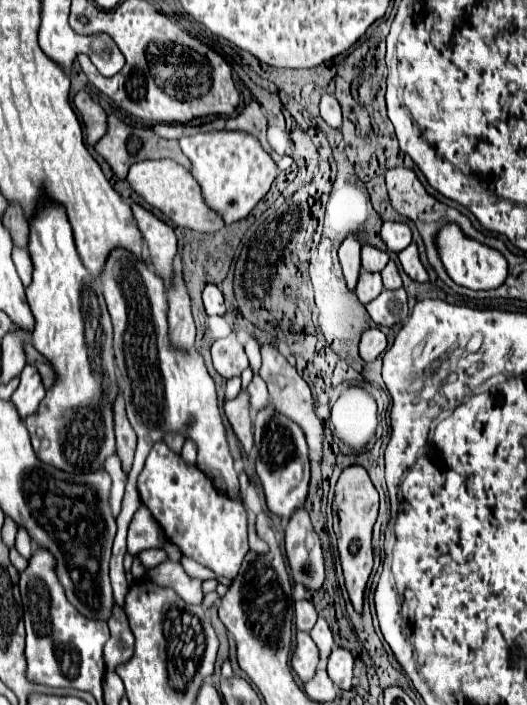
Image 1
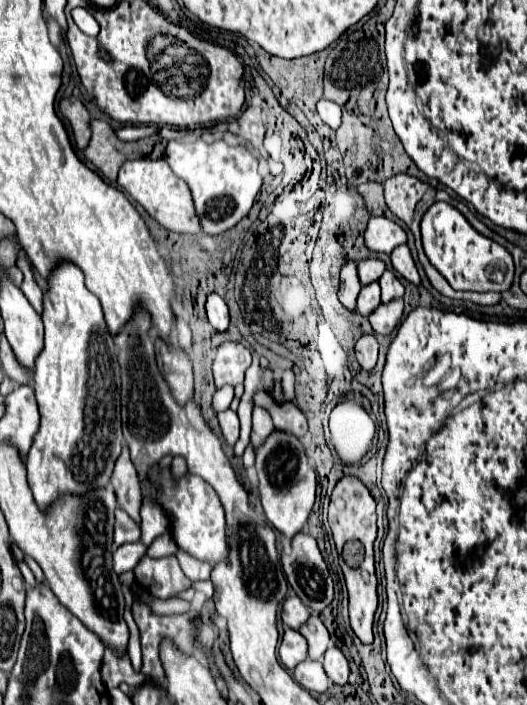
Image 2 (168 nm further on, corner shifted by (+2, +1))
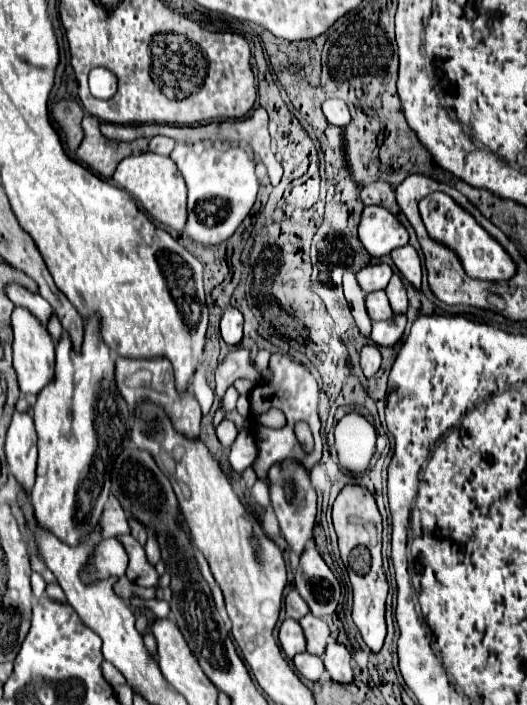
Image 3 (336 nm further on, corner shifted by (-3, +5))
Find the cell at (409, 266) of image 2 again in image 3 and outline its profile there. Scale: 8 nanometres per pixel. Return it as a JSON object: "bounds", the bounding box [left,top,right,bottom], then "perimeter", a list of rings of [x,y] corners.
{"bounds":[390,244,422,288],"perimeter":[[[406,244],[402,248],[396,248],[394,252],[390,252],[396,268],[400,270],[400,274],[412,282],[414,288],[420,288],[422,284],[422,266],[420,266],[420,258],[418,258],[418,252]]]}

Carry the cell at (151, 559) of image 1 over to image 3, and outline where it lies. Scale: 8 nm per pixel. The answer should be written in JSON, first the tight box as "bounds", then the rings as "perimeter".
{"bounds":[82,540,128,580],"perimeter":[[[102,540],[96,550],[94,550],[94,558],[92,558],[92,566],[94,572],[84,576],[82,580],[96,580],[96,578],[106,578],[106,576],[124,576],[126,566],[128,566],[128,554],[122,546],[120,540]]]}

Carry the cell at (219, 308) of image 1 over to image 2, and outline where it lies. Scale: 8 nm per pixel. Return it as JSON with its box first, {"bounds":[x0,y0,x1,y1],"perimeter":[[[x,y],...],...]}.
{"bounds":[207,294,229,332],"perimeter":[[[209,294],[209,298],[207,298],[207,316],[209,316],[211,326],[217,332],[227,330],[227,326],[229,326],[229,308],[227,308],[227,304],[221,296]]]}

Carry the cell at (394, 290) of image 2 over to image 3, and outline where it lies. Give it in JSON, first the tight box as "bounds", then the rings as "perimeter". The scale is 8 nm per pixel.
{"bounds":[386,274,408,312],"perimeter":[[[394,274],[386,286],[386,294],[388,294],[388,300],[390,300],[390,306],[394,312],[406,312],[408,308],[408,300],[406,300],[406,288],[400,280],[398,274]]]}

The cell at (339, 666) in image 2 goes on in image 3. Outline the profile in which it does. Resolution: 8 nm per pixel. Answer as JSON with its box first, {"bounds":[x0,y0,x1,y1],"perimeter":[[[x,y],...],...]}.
{"bounds":[324,642,352,682],"perimeter":[[[328,642],[324,654],[324,666],[334,682],[352,682],[352,656],[344,644]]]}

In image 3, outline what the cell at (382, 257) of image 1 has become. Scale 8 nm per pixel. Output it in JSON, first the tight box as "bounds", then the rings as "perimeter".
{"bounds":[356,264,392,294],"perimeter":[[[368,264],[356,274],[356,278],[366,294],[386,288],[390,276],[392,276],[392,268],[388,264]]]}

